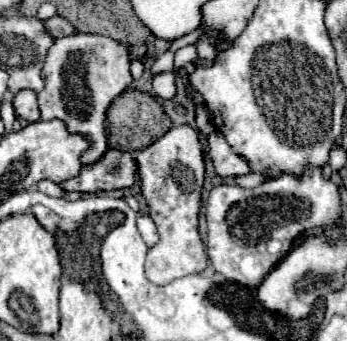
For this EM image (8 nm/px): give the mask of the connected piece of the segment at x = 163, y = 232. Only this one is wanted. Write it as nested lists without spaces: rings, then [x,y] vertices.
[[[175,126],[145,150],[135,154],[141,178],[141,194],[147,200],[151,220],[157,226],[159,242],[149,248],[145,272],[153,284],[169,284],[175,278],[199,274],[207,266],[207,254],[199,238],[199,210],[205,180],[205,156],[197,132],[187,126]]]

